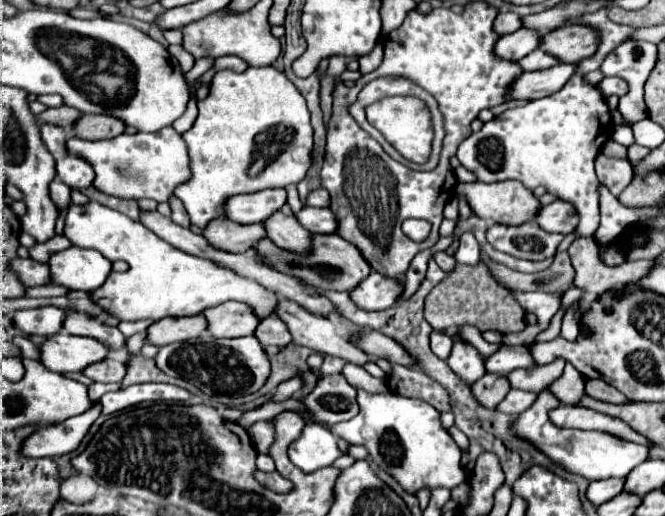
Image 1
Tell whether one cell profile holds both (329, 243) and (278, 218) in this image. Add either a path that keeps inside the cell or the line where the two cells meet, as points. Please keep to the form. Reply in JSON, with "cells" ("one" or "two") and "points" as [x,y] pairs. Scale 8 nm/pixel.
{"cells":"two","points":[[269,238],[282,250],[287,250],[300,256],[307,256],[313,250],[312,246],[315,235]]}

